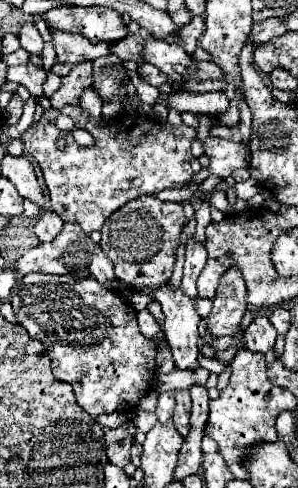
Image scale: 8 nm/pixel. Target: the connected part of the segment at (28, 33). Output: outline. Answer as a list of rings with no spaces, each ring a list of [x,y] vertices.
[[[26,19],[26,23],[22,25],[18,39],[20,39],[22,47],[24,47],[28,53],[34,53],[34,55],[42,55],[42,47],[44,47],[44,41],[42,41],[42,37],[40,37],[40,33],[38,33],[36,25],[34,25],[30,19]]]

